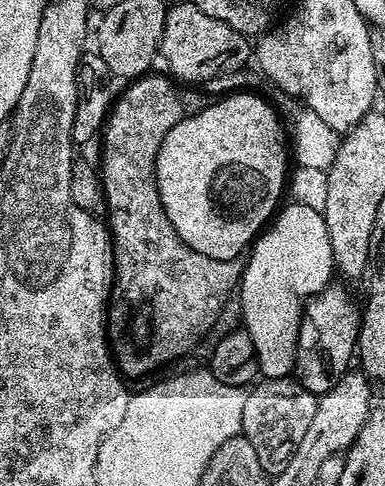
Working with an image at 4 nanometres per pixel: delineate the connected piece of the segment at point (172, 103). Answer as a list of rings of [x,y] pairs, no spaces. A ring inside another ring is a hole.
[[[145,75],[135,78],[129,84],[132,86],[121,97],[119,94],[113,100],[108,111],[108,119],[105,121],[102,130],[104,150],[101,151],[100,163],[98,162],[100,181],[104,189],[106,228],[112,238],[112,260],[114,262],[114,280],[110,286],[110,296],[106,301],[106,332],[108,334],[108,344],[112,351],[112,360],[115,361],[116,368],[120,370],[121,374],[128,379],[155,374],[155,369],[159,365],[160,367],[167,366],[168,362],[191,354],[196,349],[195,345],[198,344],[199,346],[201,344],[202,338],[208,332],[208,329],[214,325],[229,297],[237,292],[240,279],[244,276],[246,264],[243,256],[235,257],[229,261],[219,261],[218,259],[210,259],[210,255],[201,255],[199,251],[194,251],[194,247],[182,243],[178,231],[174,231],[170,219],[166,219],[166,211],[162,207],[162,199],[158,195],[158,187],[156,186],[156,156],[158,155],[158,147],[162,147],[162,139],[166,139],[166,131],[170,131],[170,127],[174,127],[174,123],[178,123],[184,113],[179,103],[177,86],[172,86],[171,83],[173,84],[173,82],[167,76],[164,76],[165,78],[152,76]]]

